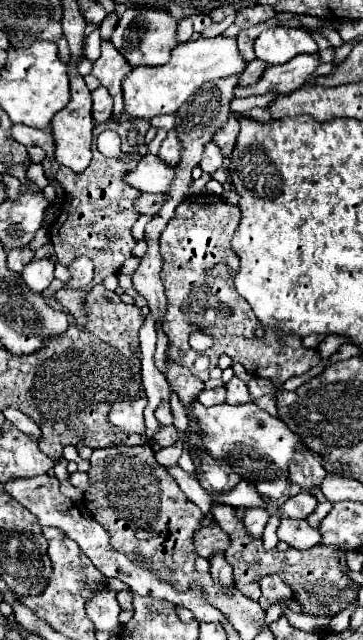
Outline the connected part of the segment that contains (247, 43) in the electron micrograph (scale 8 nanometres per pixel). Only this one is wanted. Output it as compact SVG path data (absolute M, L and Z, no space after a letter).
M269 20L269 22L263 22L263 24L257 24L249 30L241 30L239 38L237 38L237 44L239 44L239 50L241 50L241 56L249 62L255 58L255 52L253 52L253 40L257 40L257 36L269 28L269 26L275 26L275 20Z

